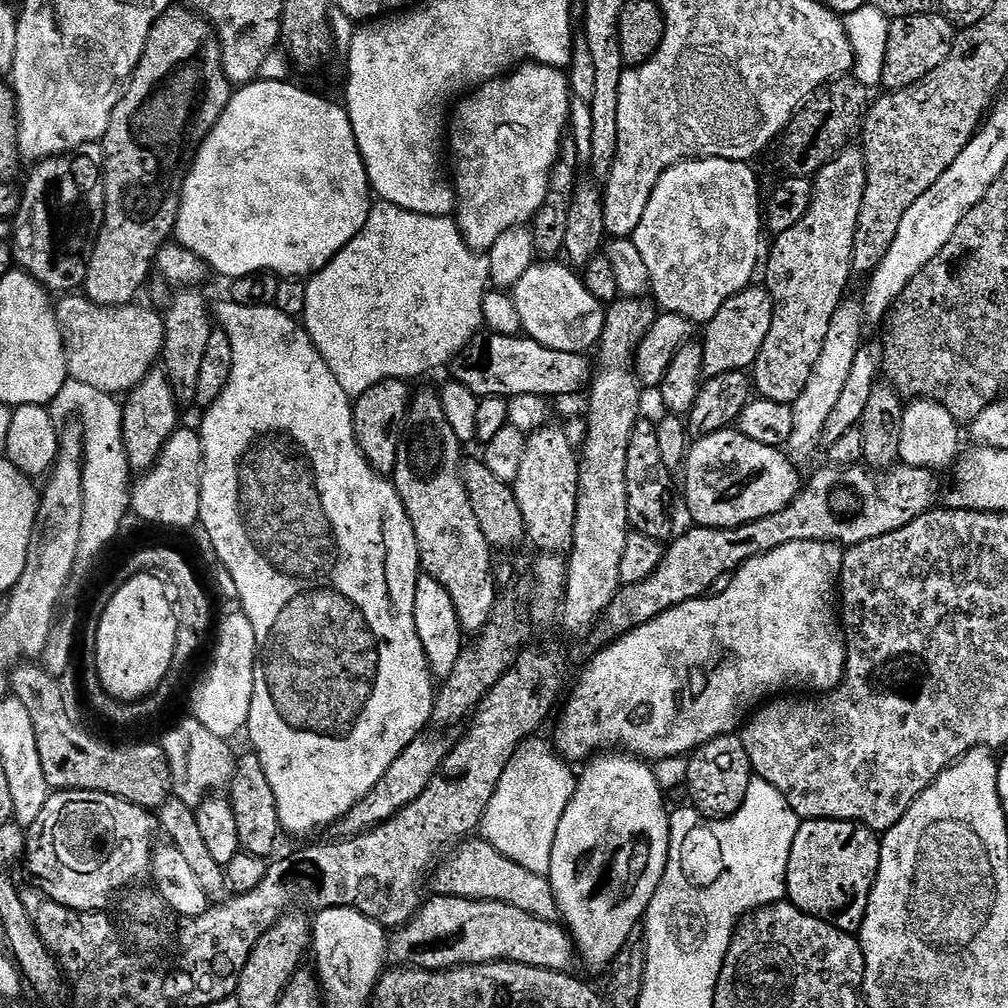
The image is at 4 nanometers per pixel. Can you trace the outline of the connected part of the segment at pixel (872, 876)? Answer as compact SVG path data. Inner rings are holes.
M854 820L803 821L790 850L787 899L797 908L801 908L807 916L824 920L844 932L859 933L878 874L880 842L881 837L877 833Z

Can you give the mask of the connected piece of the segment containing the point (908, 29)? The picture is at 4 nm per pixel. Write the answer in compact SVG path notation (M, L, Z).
M931 11L890 21L881 87L888 92L897 92L916 85L950 56L957 35L957 29L940 12Z

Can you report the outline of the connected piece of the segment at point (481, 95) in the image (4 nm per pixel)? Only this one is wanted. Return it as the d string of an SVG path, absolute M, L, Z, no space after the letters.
M525 62L515 70L503 75L499 80L491 80L485 84L481 84L479 88L467 93L455 105L454 111L450 116L450 127L446 132L446 144L452 148L452 164L450 160L450 168L456 171L454 175L454 187L456 190L456 210L454 219L460 226L460 233L464 236L464 240L470 247L478 253L487 253L489 248L494 246L494 242L498 242L498 238L502 238L502 234L506 234L506 230L518 228L527 225L536 218L536 213L540 211L540 207L544 204L544 199L548 193L548 183L552 177L552 167L556 165L556 160L560 156L560 145L566 136L566 129L570 124L570 117L574 112L574 97L571 88L568 87L568 77L559 68L551 68L545 64L534 64Z

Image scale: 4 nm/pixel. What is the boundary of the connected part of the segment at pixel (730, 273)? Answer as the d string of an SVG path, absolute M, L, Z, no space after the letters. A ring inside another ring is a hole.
M717 156L711 158L693 158L691 160L681 160L679 164L666 169L662 174L662 178L658 178L658 186L654 186L654 194L650 194L650 202L646 202L646 214L642 214L642 222L638 222L638 230L634 230L634 234L630 238L634 242L634 246L638 246L642 259L646 261L651 295L654 297L655 303L663 311L685 316L685 318L695 322L697 325L704 326L707 325L709 320L716 317L720 307L731 296L738 294L753 283L752 275L756 272L756 263L759 260L761 263L762 260L762 252L760 256L762 192L760 196L760 184L756 181L756 172L751 168L752 166L751 163L743 160L723 160Z

